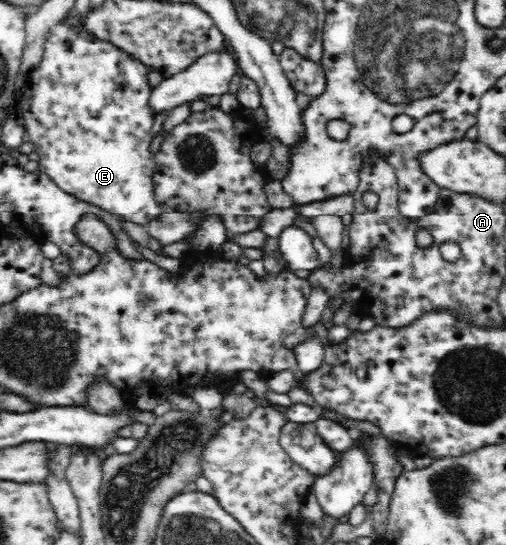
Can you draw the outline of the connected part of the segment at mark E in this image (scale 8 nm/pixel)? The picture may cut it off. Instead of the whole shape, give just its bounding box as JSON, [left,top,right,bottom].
[25,23,166,225]

